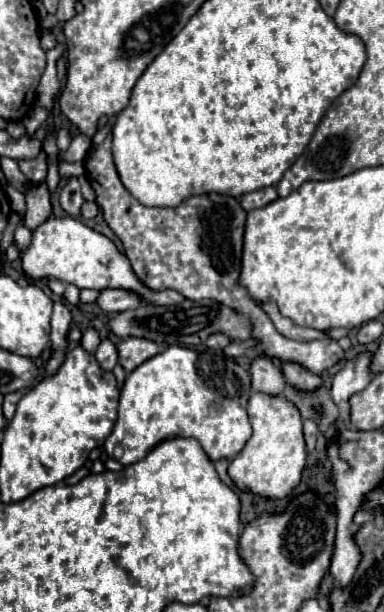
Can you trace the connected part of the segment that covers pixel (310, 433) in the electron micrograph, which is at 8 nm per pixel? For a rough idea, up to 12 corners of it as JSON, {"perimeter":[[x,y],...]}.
{"perimeter":[[304,421],[304,435],[308,451],[316,449],[318,425],[314,421]]}

